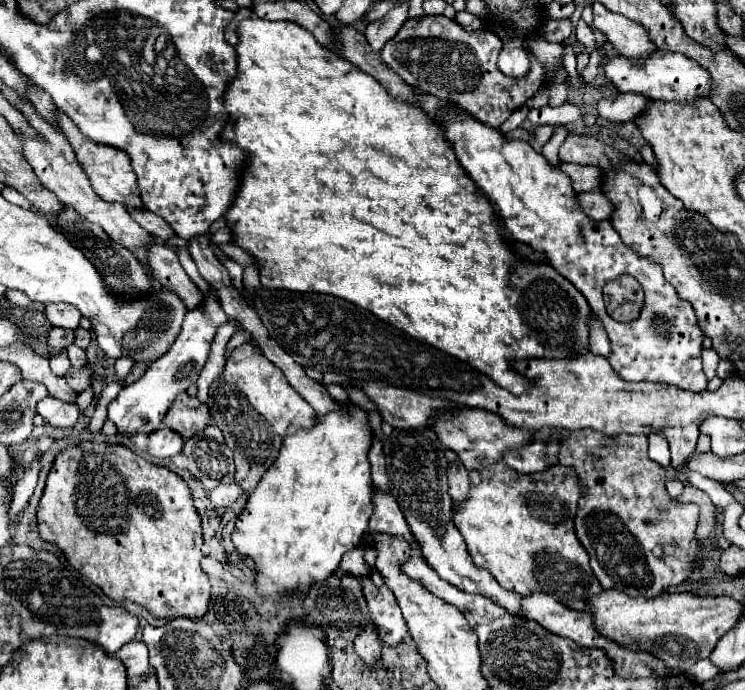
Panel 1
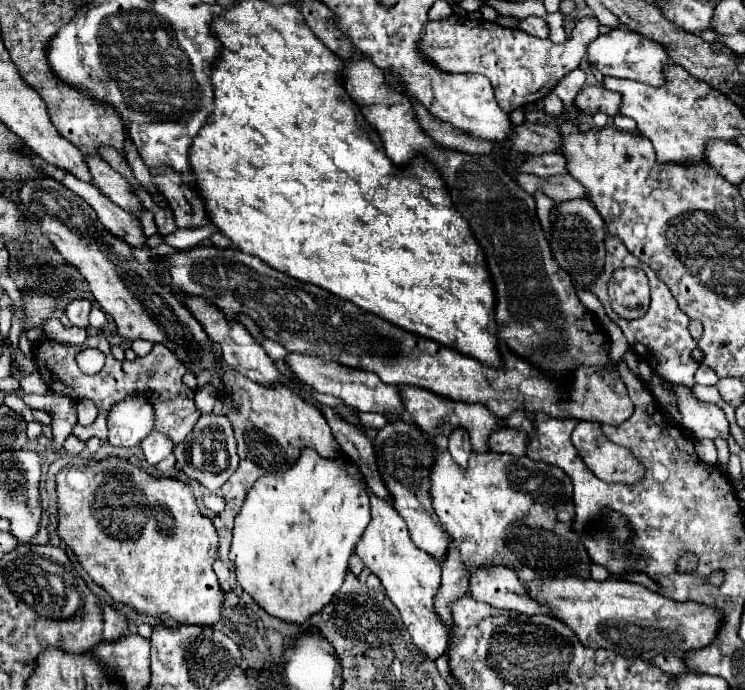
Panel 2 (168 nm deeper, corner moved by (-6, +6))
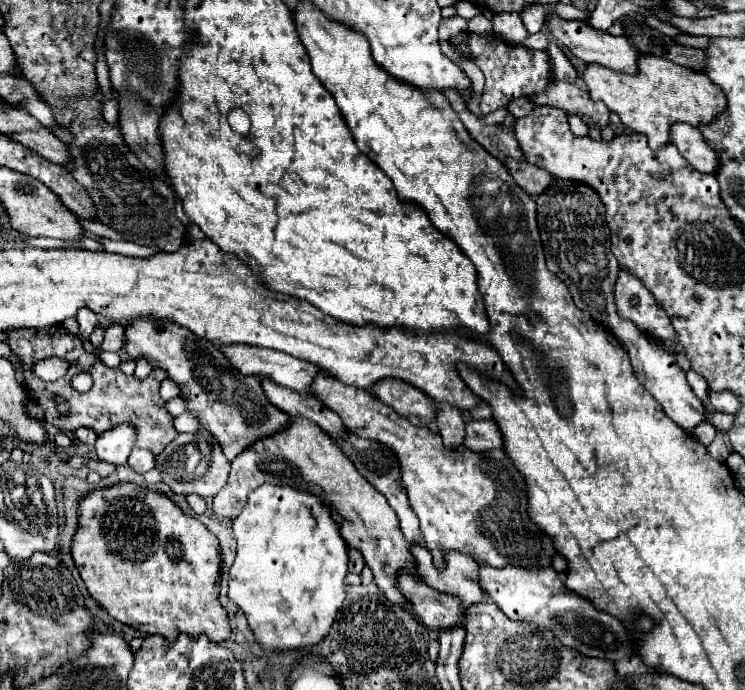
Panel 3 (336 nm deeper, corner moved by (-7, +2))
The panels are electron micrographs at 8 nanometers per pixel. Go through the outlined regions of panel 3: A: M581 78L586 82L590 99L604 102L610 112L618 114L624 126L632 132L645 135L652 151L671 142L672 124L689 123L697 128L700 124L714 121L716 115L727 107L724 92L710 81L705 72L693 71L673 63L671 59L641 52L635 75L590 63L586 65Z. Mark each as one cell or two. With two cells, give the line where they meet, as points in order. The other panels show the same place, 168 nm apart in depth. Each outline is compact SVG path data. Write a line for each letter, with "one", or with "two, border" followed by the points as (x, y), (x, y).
A: one

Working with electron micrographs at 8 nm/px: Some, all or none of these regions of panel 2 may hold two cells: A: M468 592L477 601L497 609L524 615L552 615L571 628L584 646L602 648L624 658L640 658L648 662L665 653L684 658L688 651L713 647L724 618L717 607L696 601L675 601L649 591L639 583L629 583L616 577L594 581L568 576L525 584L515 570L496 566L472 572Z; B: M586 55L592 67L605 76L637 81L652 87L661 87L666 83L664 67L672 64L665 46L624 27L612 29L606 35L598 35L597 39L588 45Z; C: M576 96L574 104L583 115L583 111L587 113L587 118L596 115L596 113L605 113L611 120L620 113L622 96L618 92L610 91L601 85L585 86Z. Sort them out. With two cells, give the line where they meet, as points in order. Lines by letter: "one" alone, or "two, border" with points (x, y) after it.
A: two, border (526, 584), (527, 591), (536, 600), (543, 603), (552, 614)
B: one
C: one

